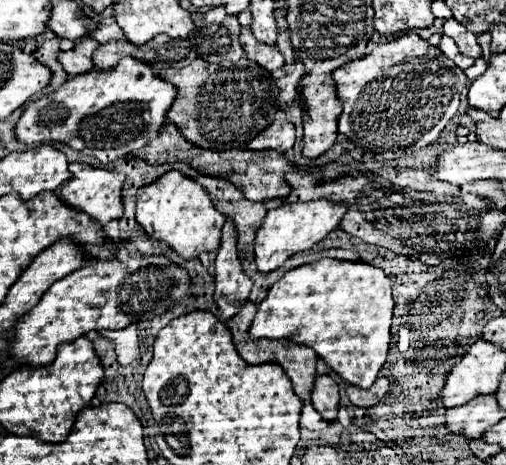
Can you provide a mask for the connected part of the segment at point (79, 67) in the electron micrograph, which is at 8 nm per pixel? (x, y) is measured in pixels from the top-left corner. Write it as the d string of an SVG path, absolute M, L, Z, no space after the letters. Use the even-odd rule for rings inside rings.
M89 37L89 39L79 41L71 51L59 51L57 59L65 67L69 77L75 77L75 75L81 75L81 73L95 69L93 53L97 47L99 47L99 43Z

